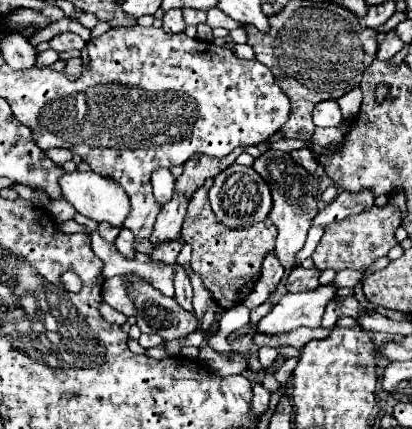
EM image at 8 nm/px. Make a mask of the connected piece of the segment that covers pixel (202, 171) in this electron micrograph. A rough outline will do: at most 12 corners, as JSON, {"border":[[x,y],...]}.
{"border":[[243,148],[229,156],[195,156],[177,178],[175,192],[193,196],[207,178],[229,168]]}

